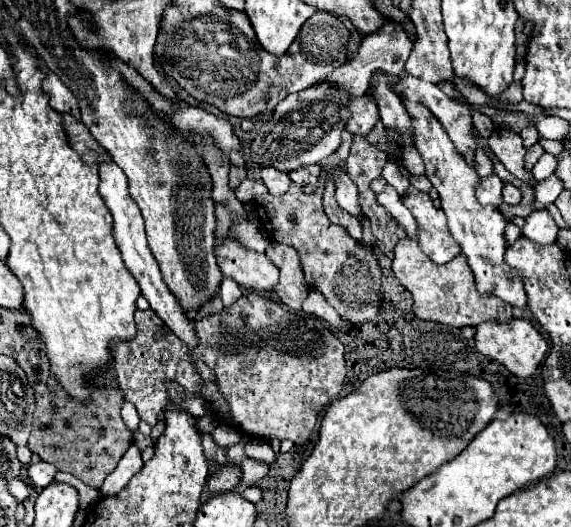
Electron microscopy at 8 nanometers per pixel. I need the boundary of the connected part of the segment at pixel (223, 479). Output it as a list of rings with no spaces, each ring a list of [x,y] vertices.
[[[223,465],[217,473],[209,475],[207,489],[213,495],[229,493],[229,491],[235,491],[235,487],[239,485],[239,479],[241,479],[241,467],[237,467],[237,465]]]

